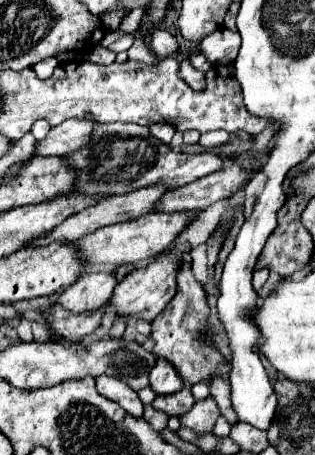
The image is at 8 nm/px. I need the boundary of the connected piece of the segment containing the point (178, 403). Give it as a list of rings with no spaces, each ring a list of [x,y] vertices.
[[[184,387],[184,389],[178,391],[176,395],[160,395],[160,397],[156,397],[154,403],[152,403],[152,407],[158,409],[158,411],[164,411],[164,413],[168,413],[168,415],[180,417],[180,415],[184,415],[186,411],[190,411],[190,409],[194,407],[194,403],[196,403],[196,399],[192,397],[190,389]]]

